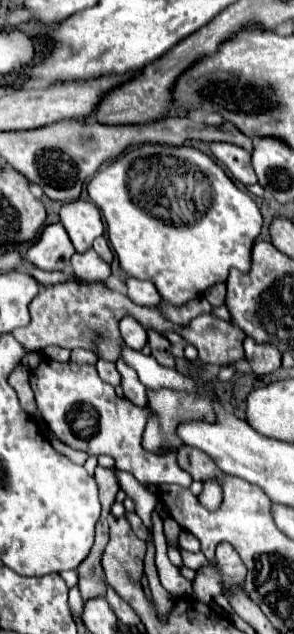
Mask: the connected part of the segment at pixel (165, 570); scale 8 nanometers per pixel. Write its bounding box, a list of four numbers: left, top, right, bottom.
[152,512,192,592]

